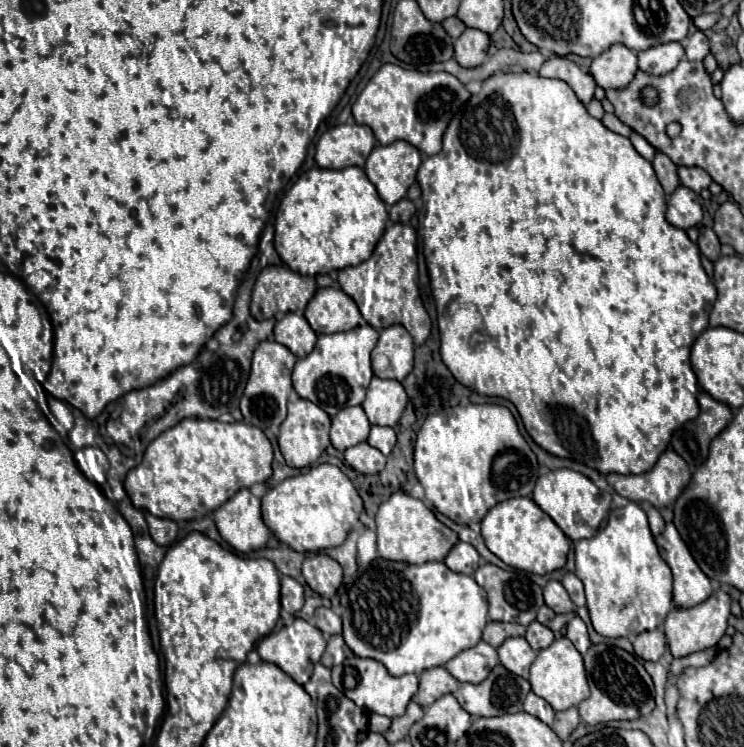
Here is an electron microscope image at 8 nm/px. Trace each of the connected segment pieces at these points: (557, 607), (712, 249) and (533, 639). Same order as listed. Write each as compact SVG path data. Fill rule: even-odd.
M549 580L547 582L547 586L545 586L545 604L555 614L567 614L575 608L569 594L567 594L567 590L563 588L563 584L559 580Z
M701 226L699 228L699 240L697 240L697 244L699 244L699 250L701 250L701 254L703 256L707 256L711 262L715 262L717 258L719 258L719 238L717 238L717 234L713 232L713 228L705 228L705 226Z
M537 620L527 626L525 638L527 638L527 642L531 644L531 648L537 650L537 652L543 650L543 648L547 648L547 646L551 646L551 642L555 640L553 632L551 632L545 624L541 624L541 622L537 622Z

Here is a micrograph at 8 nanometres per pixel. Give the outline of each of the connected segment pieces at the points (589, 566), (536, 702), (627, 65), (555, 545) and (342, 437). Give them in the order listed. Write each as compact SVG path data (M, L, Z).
M629 502L627 506L613 508L609 512L607 526L601 532L597 532L595 536L591 536L587 540L579 540L575 544L575 564L577 564L575 574L585 584L587 608L591 614L593 628L601 636L631 638L631 636L641 634L645 630L655 630L655 628L659 628L659 624L665 620L665 616L673 608L671 568L661 558L659 548L655 544L655 538L649 530L649 524L647 524L647 514L643 512L643 508L637 502Z
M529 692L527 700L525 700L525 712L537 716L541 722L545 722L545 724L549 724L549 726L551 726L553 716L555 716L553 708L551 708L543 698L539 698L539 696L533 694L533 692Z
M623 44L607 48L603 54L595 56L589 72L601 88L623 88L631 82L637 72L637 52Z
M509 498L493 506L481 520L481 534L487 548L507 566L533 574L549 574L565 566L569 554L569 538L531 498Z
M361 406L343 408L339 414L333 416L331 444L343 452L359 442L365 442L369 436L369 428L371 424Z

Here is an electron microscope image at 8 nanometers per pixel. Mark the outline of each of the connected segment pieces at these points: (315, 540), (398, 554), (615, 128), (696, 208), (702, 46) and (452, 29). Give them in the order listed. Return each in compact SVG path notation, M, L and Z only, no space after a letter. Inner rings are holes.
M317 464L305 474L283 480L267 490L261 504L267 528L297 552L319 552L343 544L363 510L363 500L353 482L333 464Z
M397 490L379 506L377 522L377 550L383 560L399 560L409 564L423 564L431 560L443 560L457 544L459 536L435 518L435 514L417 498L403 490Z
M605 113L601 121L611 131L617 134L621 134L622 136L629 137L632 132L631 128L629 128L623 122L621 122L614 115L614 113Z
M679 186L667 202L667 220L677 228L691 228L703 218L701 198L687 186Z
M697 30L685 42L685 56L687 60L693 62L693 60L703 60L707 54L709 54L709 40L701 30Z
M451 16L451 18L445 18L443 20L443 28L447 30L447 34L451 34L451 38L459 38L465 30L463 22L457 18L457 16Z

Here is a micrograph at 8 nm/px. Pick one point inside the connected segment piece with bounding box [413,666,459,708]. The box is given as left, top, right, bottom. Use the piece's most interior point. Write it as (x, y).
(434, 683)

